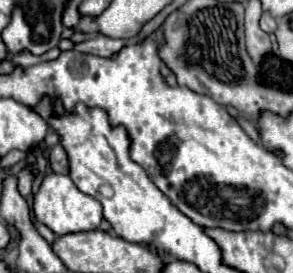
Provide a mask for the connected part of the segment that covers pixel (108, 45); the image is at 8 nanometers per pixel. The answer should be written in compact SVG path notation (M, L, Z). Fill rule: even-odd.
M96 36L94 40L76 44L74 50L86 52L86 54L96 54L102 58L110 58L110 56L118 54L124 46L128 46L128 40L114 40L114 38L106 38L106 36Z

